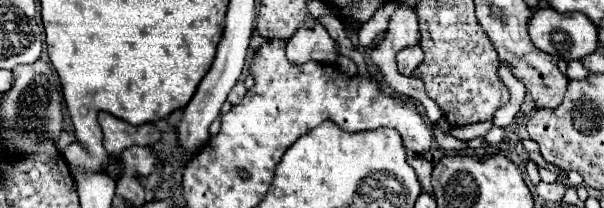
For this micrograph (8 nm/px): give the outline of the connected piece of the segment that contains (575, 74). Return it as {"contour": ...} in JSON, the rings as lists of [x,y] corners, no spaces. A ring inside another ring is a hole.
{"contour":[[[576,60],[576,62],[568,62],[568,70],[566,70],[566,76],[570,80],[582,80],[588,76],[588,70]]]}

